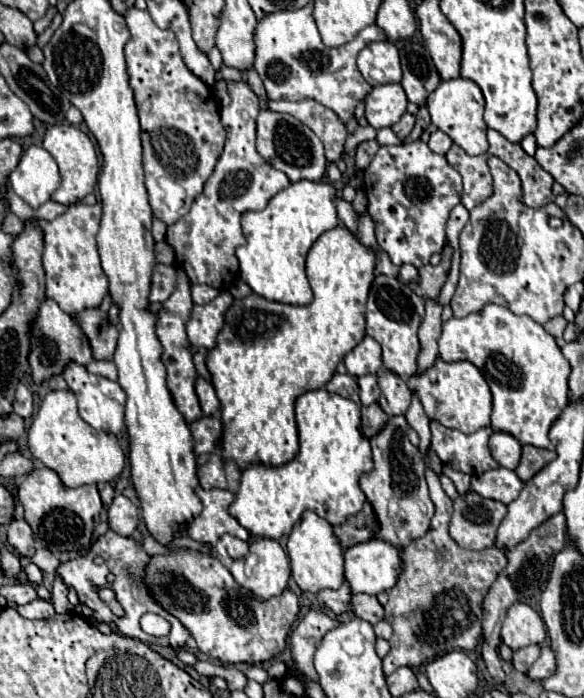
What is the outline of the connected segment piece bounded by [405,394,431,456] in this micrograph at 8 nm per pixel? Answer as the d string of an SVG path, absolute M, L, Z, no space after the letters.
M413 394L411 406L409 406L409 410L405 412L405 418L407 418L409 426L417 430L417 434L419 434L419 438L421 438L419 450L421 450L423 456L425 456L425 450L431 446L431 432L429 432L429 418L427 418L427 414L423 412L421 402L417 402L417 394Z

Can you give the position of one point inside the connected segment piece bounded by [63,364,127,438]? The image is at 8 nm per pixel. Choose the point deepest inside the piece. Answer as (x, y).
(101, 402)

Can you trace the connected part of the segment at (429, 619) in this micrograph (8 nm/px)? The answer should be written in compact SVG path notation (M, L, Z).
M427 470L427 484L429 484L429 494L435 504L435 514L431 518L431 526L423 538L413 540L407 548L401 552L401 574L397 576L397 584L389 590L389 602L385 604L385 620L393 628L393 636L389 638L391 650L383 658L383 674L389 676L393 670L401 666L421 666L423 662L429 662L441 654L447 654L453 648L461 650L473 650L479 640L481 640L481 602L491 584L495 582L497 574L507 566L507 556L505 550L499 550L495 546L477 552L477 550L465 550L453 542L449 536L449 518L453 512L453 502L445 496L439 478Z

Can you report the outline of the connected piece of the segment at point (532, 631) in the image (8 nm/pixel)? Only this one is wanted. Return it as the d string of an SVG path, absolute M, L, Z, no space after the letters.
M517 602L507 608L501 626L501 638L511 650L519 650L529 644L541 644L545 636L545 624L529 604Z

